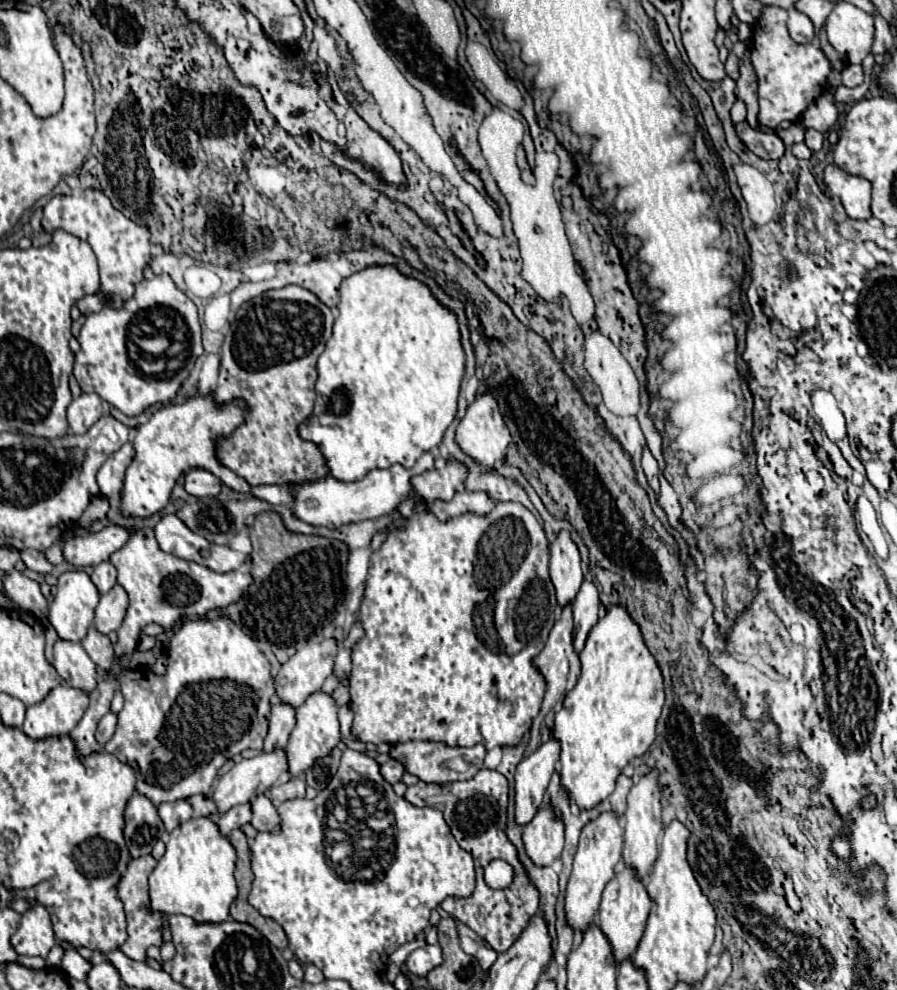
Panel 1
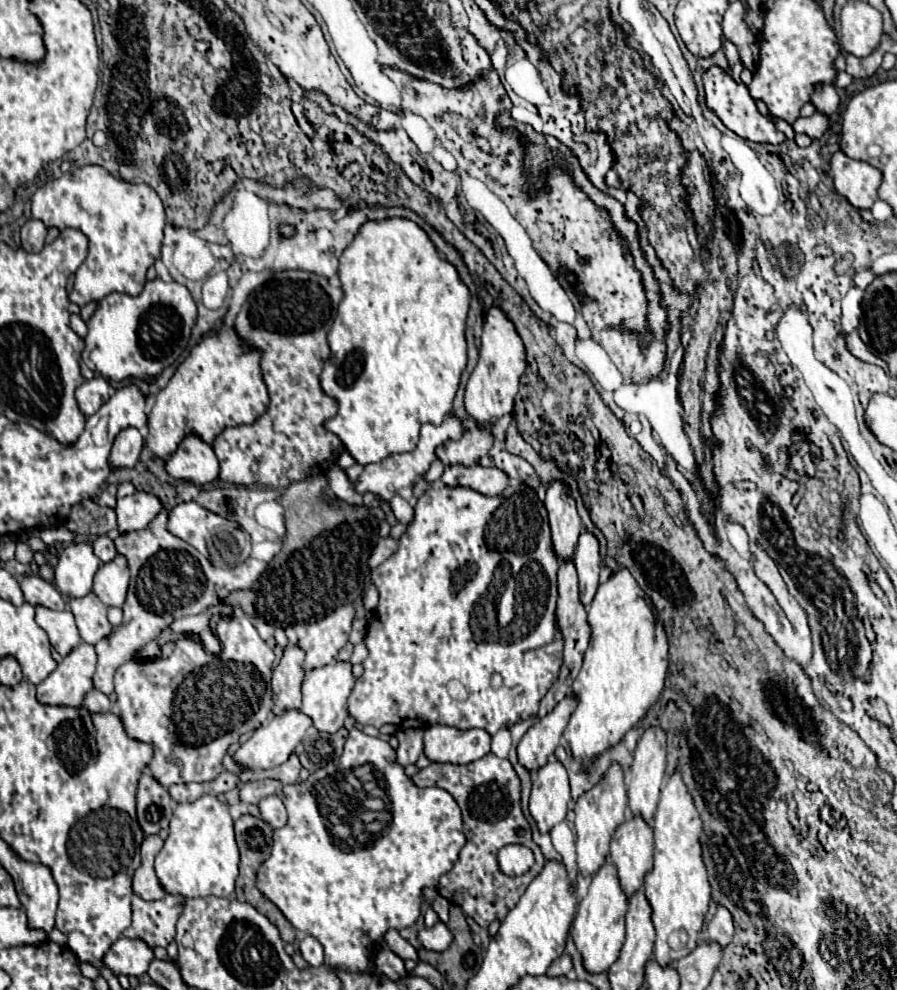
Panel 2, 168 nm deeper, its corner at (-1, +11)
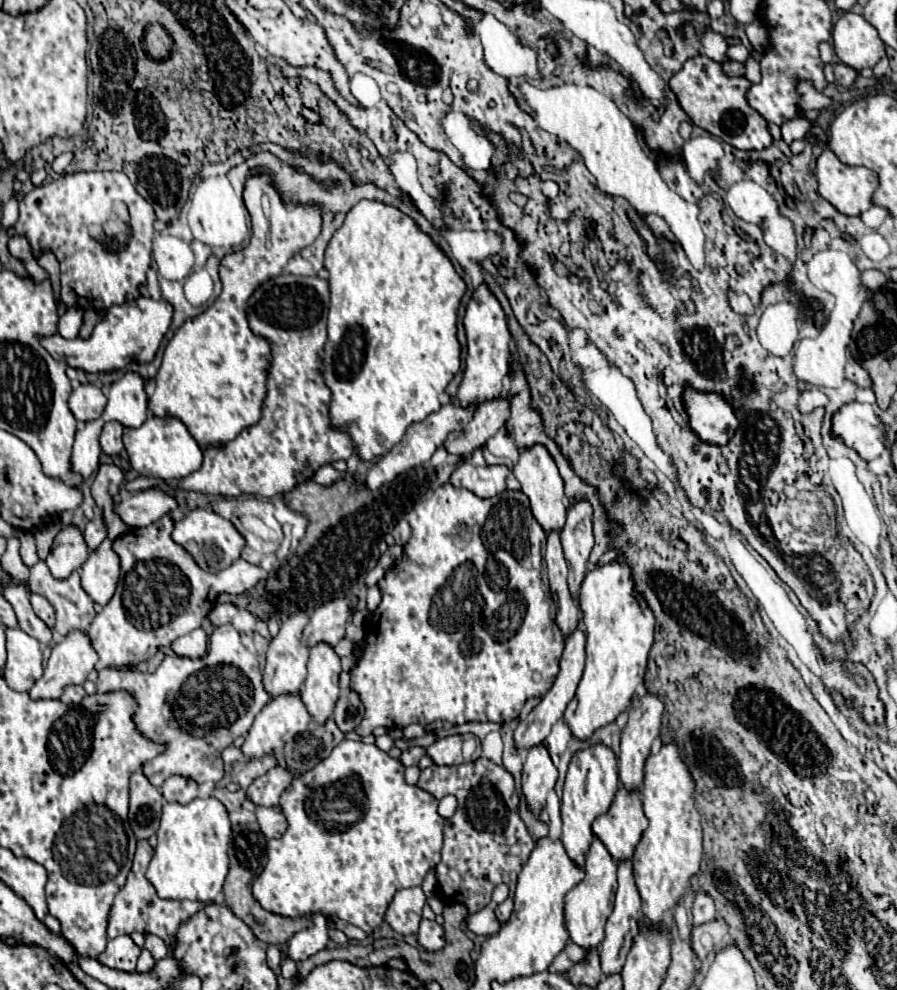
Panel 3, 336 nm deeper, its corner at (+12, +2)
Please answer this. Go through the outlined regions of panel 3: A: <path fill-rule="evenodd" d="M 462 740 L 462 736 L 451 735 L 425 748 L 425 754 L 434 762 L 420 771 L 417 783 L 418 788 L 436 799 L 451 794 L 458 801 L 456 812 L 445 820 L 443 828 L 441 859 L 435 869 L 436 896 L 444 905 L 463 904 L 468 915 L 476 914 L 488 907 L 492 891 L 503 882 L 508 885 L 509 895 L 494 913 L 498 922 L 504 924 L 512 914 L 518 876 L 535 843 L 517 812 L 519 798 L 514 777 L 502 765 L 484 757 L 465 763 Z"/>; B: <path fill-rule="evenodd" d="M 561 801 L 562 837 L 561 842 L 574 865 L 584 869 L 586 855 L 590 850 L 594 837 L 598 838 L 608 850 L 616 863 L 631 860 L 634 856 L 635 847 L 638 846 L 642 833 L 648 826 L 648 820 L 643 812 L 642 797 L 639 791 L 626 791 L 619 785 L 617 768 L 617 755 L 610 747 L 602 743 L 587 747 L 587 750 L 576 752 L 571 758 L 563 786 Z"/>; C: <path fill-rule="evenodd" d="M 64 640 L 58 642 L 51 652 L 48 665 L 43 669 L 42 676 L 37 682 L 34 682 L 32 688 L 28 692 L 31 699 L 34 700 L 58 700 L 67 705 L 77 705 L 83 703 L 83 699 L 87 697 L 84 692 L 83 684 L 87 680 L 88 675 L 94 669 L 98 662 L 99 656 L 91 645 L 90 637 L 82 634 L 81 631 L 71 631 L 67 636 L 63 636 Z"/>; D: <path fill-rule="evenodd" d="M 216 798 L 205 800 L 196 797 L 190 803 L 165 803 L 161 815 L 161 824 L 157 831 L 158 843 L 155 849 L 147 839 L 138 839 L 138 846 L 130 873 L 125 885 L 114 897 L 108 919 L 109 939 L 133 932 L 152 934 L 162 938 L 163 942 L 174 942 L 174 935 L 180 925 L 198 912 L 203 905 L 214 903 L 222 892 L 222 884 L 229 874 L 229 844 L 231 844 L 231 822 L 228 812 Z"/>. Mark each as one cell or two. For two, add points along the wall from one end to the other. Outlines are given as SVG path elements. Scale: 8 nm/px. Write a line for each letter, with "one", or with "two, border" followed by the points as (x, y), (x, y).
A: two, border (465, 763), (457, 765), (433, 764)
B: two, border (620, 786), (614, 794), (609, 808), (591, 824), (594, 836)
C: two, border (81, 685), (69, 685), (62, 692), (60, 698)
D: two, border (154, 849), (146, 865), (144, 877), (157, 895), (166, 899), (197, 900), (202, 905)

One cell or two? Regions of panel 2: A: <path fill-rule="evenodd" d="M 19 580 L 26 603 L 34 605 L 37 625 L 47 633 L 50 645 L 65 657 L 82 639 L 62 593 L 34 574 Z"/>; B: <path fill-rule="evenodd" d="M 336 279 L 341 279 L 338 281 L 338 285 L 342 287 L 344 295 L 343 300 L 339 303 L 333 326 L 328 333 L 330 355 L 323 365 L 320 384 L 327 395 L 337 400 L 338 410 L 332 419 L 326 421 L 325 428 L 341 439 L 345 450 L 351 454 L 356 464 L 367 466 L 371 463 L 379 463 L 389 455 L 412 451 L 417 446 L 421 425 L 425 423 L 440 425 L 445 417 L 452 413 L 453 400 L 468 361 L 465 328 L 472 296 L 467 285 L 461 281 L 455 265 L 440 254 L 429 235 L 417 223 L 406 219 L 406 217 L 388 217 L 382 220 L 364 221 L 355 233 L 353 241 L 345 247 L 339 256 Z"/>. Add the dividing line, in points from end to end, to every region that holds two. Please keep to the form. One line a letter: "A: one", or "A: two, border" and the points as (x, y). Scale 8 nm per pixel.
A: two, border (34, 606), (36, 604), (43, 604), (55, 610), (66, 609)
B: one

